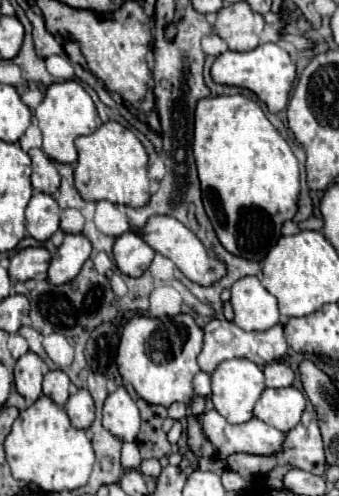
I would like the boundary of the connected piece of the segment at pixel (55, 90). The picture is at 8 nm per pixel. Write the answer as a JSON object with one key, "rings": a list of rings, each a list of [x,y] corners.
{"rings":[[[62,81],[62,83],[50,85],[44,101],[38,105],[38,109],[34,113],[36,113],[36,119],[38,119],[38,127],[44,135],[42,151],[52,161],[58,161],[58,163],[68,163],[68,165],[76,163],[76,159],[78,159],[76,147],[74,147],[76,137],[90,135],[98,129],[94,101],[78,81]]]}

